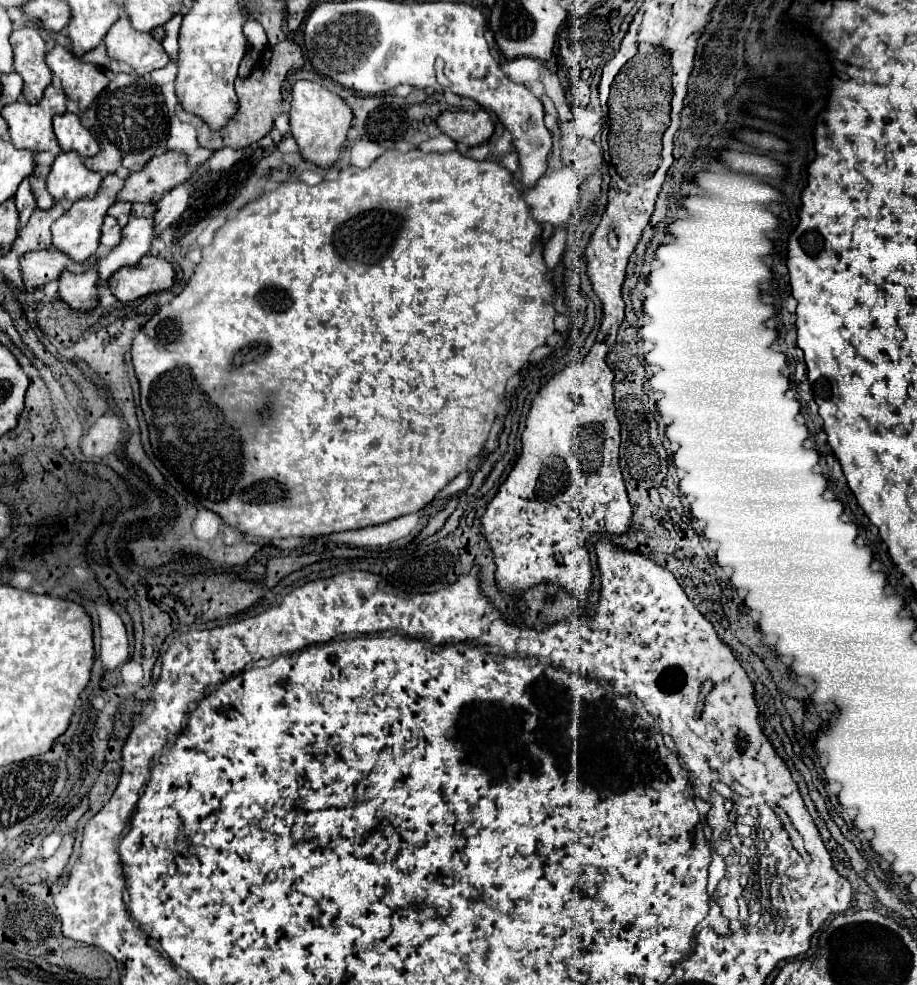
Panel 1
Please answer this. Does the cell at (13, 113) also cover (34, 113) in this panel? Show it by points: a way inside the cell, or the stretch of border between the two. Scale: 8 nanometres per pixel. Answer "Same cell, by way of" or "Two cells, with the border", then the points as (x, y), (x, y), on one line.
Same cell, by way of (23, 113)

